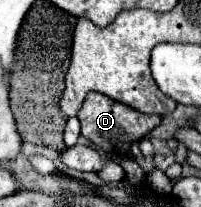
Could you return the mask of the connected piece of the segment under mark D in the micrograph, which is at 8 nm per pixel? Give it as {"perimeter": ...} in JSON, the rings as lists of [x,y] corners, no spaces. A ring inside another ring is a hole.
{"perimeter":[[[90,91],[86,95],[84,105],[78,111],[78,119],[80,119],[80,125],[82,125],[82,135],[86,139],[90,139],[94,143],[94,147],[100,149],[100,151],[112,151],[112,149],[118,149],[120,143],[140,141],[146,133],[150,133],[160,123],[160,115],[140,113],[140,111],[136,111],[136,109],[124,105],[124,103],[112,101],[110,97],[102,95],[102,93],[96,93],[96,91]]]}

